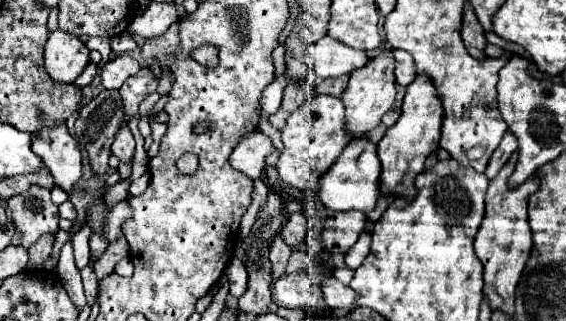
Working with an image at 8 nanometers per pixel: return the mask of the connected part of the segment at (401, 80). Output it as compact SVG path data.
M394 50L392 58L396 60L396 68L394 68L394 76L396 76L396 84L400 86L408 86L414 78L414 60L406 50Z

